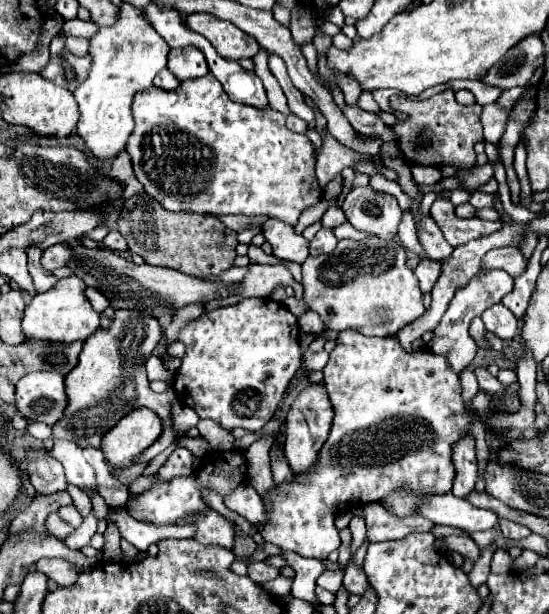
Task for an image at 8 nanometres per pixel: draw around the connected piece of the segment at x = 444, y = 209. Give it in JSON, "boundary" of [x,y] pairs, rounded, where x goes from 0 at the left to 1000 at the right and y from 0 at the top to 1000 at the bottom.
{"boundary":[[[796,322],[787,332],[781,349],[800,368],[809,388],[827,404],[911,371],[911,362],[889,362],[889,358],[874,358],[871,353],[834,355],[829,349],[829,336],[814,324]]]}

